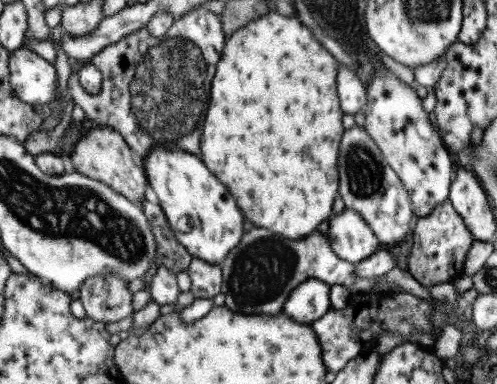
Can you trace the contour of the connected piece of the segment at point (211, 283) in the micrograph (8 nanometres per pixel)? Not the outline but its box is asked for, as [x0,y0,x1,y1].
[186,258,221,298]

